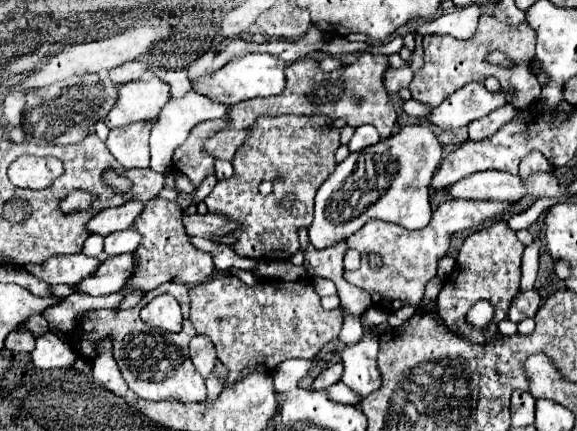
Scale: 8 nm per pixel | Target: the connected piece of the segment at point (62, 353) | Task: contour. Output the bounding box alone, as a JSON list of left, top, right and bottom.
[31,332,75,368]

